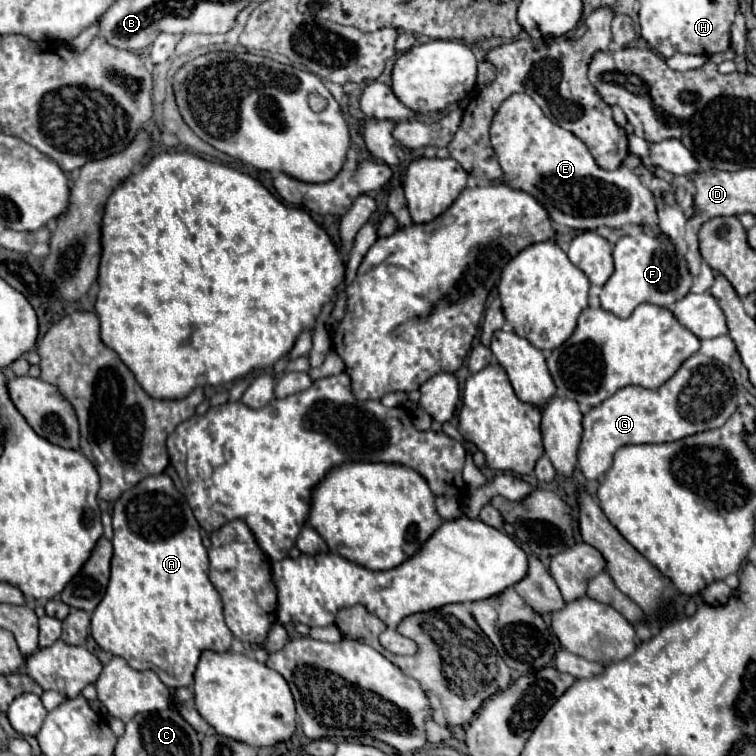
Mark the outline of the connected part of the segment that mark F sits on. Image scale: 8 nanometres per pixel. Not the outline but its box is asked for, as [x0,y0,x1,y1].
[600,233,692,319]

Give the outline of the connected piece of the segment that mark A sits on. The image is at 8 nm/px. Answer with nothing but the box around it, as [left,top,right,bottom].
[92,475,232,689]

